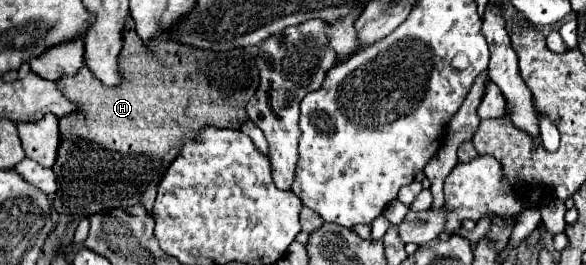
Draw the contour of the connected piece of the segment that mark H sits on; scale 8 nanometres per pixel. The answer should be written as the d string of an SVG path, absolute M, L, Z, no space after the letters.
M128 16L122 32L122 52L118 56L118 72L122 74L118 86L102 84L98 78L94 78L86 64L78 70L78 74L56 80L58 90L62 90L66 98L78 102L80 106L80 110L74 110L74 114L60 118L58 126L62 138L56 164L52 166L58 178L54 210L60 214L60 222L56 226L56 234L64 240L62 244L72 240L78 222L90 214L118 206L130 208L138 202L144 204L146 210L152 210L158 182L192 132L200 130L202 126L238 130L238 126L248 120L244 106L254 96L258 86L258 70L254 66L256 52L258 46L228 52L194 50L174 40L154 40L150 46L146 46L146 42L142 42L142 38L136 34L134 20Z

